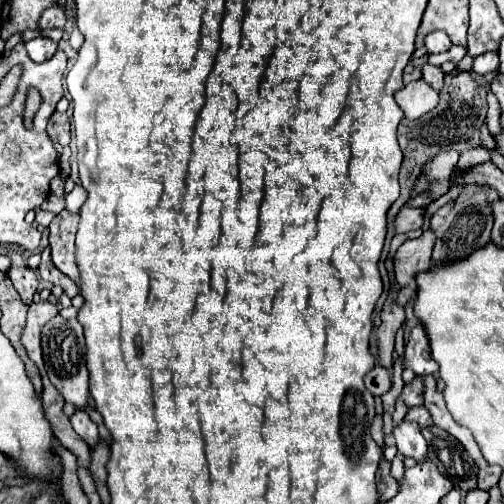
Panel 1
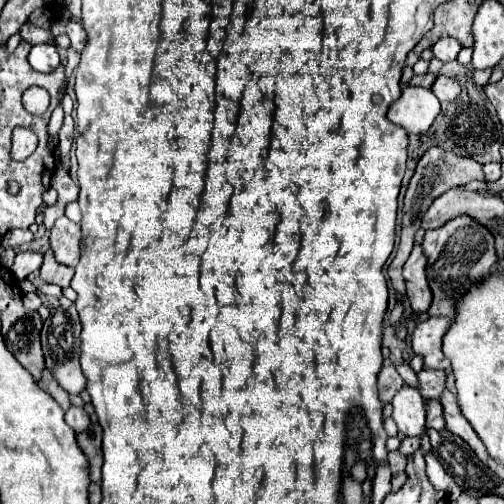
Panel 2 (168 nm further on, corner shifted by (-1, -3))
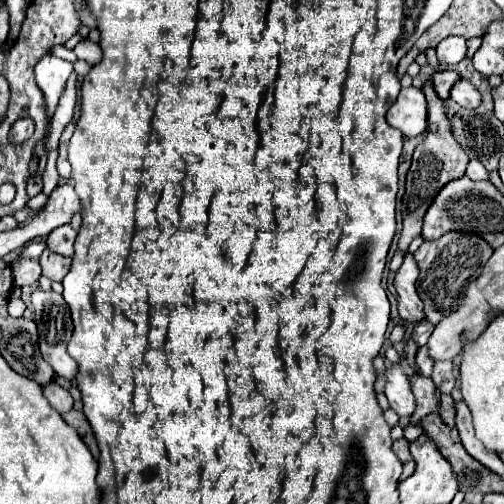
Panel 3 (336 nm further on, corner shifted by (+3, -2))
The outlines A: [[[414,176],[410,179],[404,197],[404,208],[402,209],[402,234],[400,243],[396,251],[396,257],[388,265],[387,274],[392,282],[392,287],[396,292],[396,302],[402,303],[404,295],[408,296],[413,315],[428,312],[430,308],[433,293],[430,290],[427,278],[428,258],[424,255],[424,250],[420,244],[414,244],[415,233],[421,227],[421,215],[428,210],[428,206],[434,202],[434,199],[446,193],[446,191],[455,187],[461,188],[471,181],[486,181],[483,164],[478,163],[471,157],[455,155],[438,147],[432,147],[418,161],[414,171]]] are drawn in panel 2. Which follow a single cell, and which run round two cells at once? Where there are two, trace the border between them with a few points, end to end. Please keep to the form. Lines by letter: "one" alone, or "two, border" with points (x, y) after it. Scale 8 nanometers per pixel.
A: two, border (415, 244), (411, 248), (401, 270), (407, 294)

